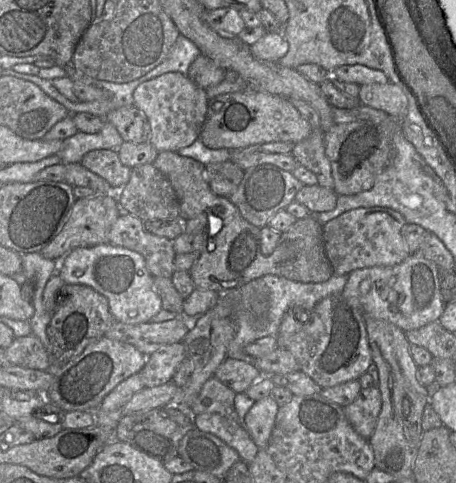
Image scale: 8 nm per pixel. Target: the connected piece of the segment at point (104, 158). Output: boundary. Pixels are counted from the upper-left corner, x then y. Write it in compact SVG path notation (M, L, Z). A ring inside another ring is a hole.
M97 149L86 153L80 164L104 178L113 192L119 191L130 179L131 170L121 163L118 153L112 149Z

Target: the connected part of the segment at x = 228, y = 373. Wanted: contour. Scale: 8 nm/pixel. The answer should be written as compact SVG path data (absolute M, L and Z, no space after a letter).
M227 358L214 373L216 379L236 393L245 393L246 390L260 378L263 373L254 363Z

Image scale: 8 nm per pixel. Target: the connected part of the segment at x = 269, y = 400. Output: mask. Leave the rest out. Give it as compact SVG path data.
M270 395L255 401L244 418L244 427L260 450L268 446L278 410L278 403Z

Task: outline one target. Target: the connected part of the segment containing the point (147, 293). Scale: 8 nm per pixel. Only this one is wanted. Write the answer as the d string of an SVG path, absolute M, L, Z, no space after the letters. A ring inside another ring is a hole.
M105 243L75 248L56 261L58 274L65 284L86 285L105 296L109 310L118 322L150 322L162 309L161 299L154 288L153 276L147 269L144 257L135 251Z

